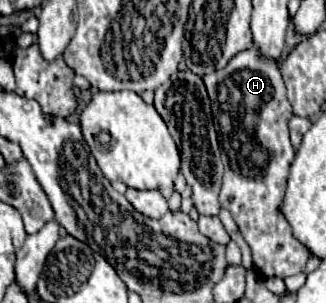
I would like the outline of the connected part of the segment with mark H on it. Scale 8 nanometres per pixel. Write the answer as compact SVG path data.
M256 50L238 52L224 70L212 72L202 76L208 96L212 100L212 116L222 148L222 162L224 162L224 182L220 190L220 206L232 212L234 222L238 224L242 238L252 248L252 262L254 268L262 272L262 276L278 276L286 278L298 272L304 272L310 252L292 236L292 228L278 210L284 200L286 178L290 164L294 160L294 148L288 138L288 120L292 118L292 106L286 98L286 88L278 66L270 60L258 56Z

